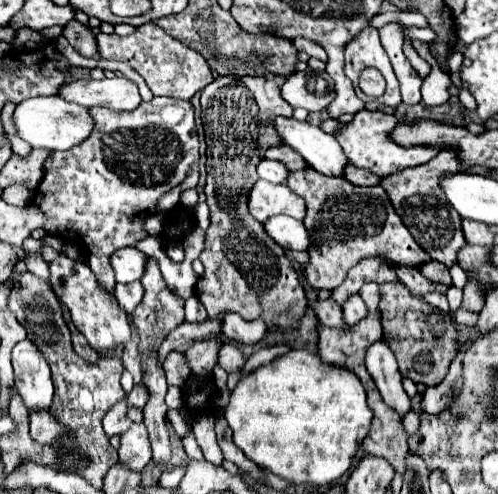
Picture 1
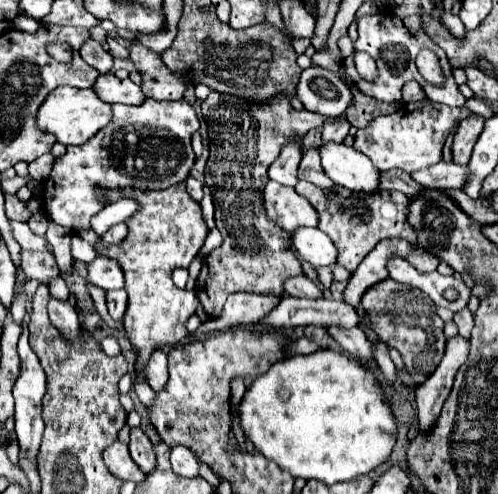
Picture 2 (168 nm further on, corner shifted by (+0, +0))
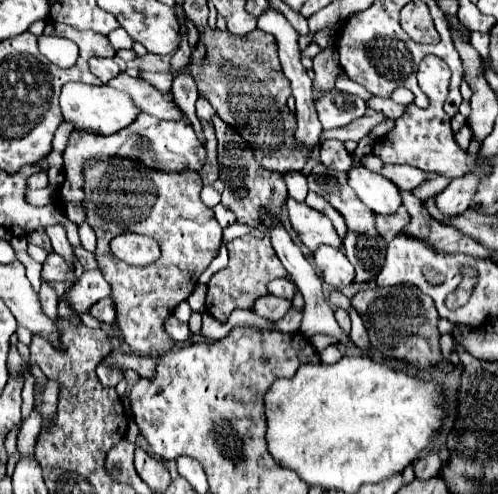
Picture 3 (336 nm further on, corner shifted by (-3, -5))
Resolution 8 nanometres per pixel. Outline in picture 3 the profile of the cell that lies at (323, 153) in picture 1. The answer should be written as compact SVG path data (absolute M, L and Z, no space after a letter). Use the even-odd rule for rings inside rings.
M353 167L347 171L347 185L355 191L355 195L375 213L391 215L401 205L401 197L397 187L379 173L369 171L367 167Z

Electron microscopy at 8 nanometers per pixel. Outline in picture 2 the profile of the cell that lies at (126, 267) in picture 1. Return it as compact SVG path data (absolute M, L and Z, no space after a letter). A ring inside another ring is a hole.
M96 258L90 264L86 264L86 268L88 268L86 280L92 286L96 286L104 292L124 288L124 274L122 274L122 268L118 266L118 262L108 260L108 258Z

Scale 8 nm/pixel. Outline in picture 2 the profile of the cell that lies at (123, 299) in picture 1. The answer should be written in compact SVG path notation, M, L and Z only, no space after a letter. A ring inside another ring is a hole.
M112 290L106 294L106 306L108 306L108 312L114 320L122 320L124 318L124 312L126 312L126 292L124 290Z

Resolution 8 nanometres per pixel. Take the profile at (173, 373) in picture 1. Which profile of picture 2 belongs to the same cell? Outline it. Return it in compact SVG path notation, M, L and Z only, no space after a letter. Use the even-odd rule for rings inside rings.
M162 350L152 352L150 360L144 366L144 376L152 390L156 390L156 392L164 390L164 384L168 382L168 358Z

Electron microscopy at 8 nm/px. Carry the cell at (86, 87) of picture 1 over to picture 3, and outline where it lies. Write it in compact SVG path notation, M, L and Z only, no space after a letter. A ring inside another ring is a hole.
M119 73L107 85L119 91L125 91L131 97L133 105L147 115L155 115L159 119L179 119L181 115L181 109L177 107L171 95L161 95L143 79L135 79L135 77L129 77L127 73Z

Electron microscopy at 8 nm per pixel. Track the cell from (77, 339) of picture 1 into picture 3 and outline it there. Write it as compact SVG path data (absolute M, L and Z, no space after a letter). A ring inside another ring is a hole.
M43 281L41 291L39 291L39 301L41 301L41 309L45 311L47 317L51 317L51 319L57 319L57 317L59 317L59 313L57 313L59 297L57 297L57 293L53 291L53 287L51 287L49 283L45 283L45 281Z

